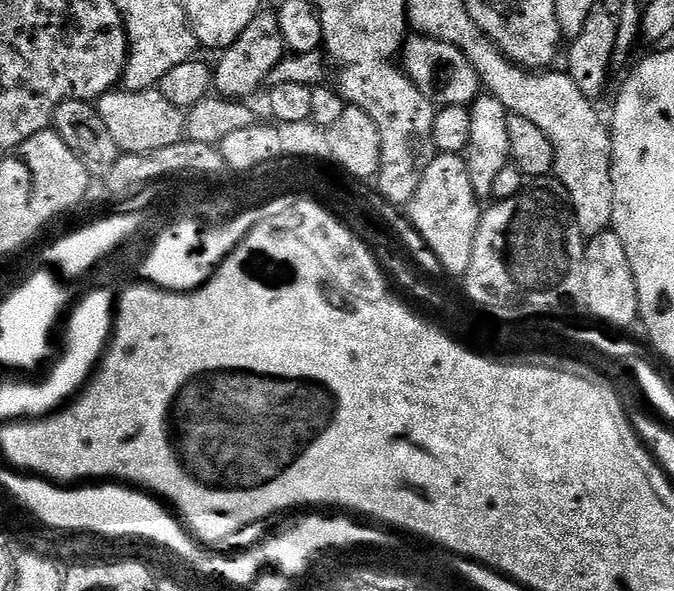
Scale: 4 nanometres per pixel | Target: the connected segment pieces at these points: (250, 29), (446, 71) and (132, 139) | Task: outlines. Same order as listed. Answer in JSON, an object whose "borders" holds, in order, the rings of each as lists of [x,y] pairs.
{"borders":[[[[261,10],[256,17],[238,34],[229,48],[219,53],[220,61],[214,64],[214,88],[221,97],[230,100],[247,101],[260,87],[268,84],[268,76],[286,55],[280,17],[275,11]]],[[[419,34],[409,35],[402,49],[402,67],[414,86],[418,86],[418,90],[422,90],[422,94],[426,94],[426,98],[430,98],[437,106],[468,108],[481,95],[478,70],[474,70],[470,58],[457,44],[447,44]]],[[[159,87],[147,88],[141,92],[113,90],[101,96],[98,111],[106,130],[114,137],[121,153],[150,154],[154,150],[163,150],[166,146],[179,144],[186,136],[185,109],[174,106],[164,98]]]]}

